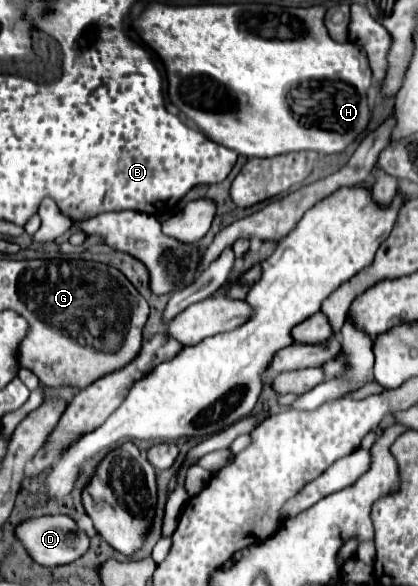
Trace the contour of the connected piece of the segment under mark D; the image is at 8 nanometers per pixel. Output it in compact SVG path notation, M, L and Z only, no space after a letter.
M53 515L53 517L39 517L29 519L17 527L19 541L27 547L29 555L47 567L53 565L67 565L77 559L81 559L89 551L89 537L83 529L77 527L77 523L67 515Z

